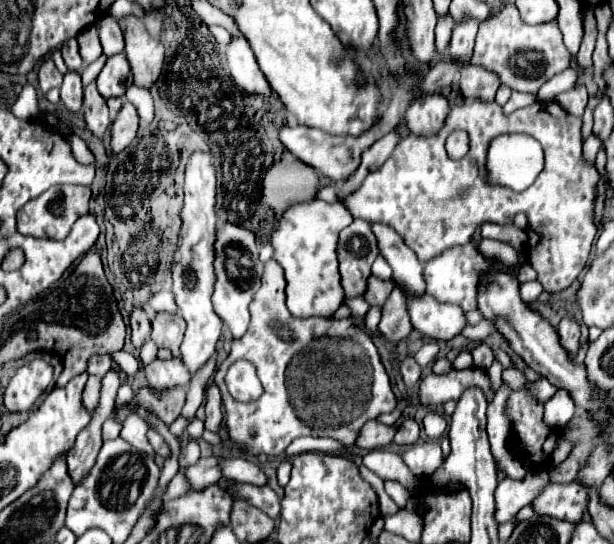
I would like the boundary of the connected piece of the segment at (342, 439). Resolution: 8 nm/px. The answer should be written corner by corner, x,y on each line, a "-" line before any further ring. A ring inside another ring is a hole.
276,260
266,262
264,272
262,272
262,286
250,304
252,320
250,320
248,332
240,340
232,342
232,350
230,350
228,358
216,370
214,382
222,394
228,434
232,440
244,444
250,454
266,452
270,456
278,456
298,436
314,436
314,438
328,436
328,438
338,440
346,448
354,448
360,428
368,420
376,420
380,414
388,414
396,408
396,396
390,388
390,380
382,366
380,354
378,354
372,338
360,326
356,326
350,318
346,318
346,320
336,320
336,318
302,318
302,320
298,320
298,318
292,318
284,304
284,286
286,286
286,280
282,276
282,266
278,266
-
270,320
274,324
288,328
288,332
292,334
294,340
286,344
286,340
282,340
278,336
278,330
274,328
274,324
-
236,360
248,360
256,366
256,372
258,372
264,392
254,402
234,402
230,392
226,390
224,376
226,376
226,370

